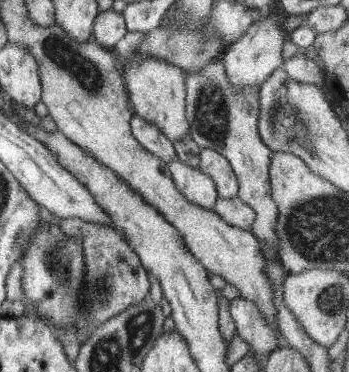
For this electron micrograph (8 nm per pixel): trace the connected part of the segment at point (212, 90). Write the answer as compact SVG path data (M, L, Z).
M222 58L213 60L205 69L200 69L197 73L187 72L186 78L186 118L189 122L189 135L200 148L214 149L226 157L235 172L238 179L238 196L250 208L256 211L256 218L253 222L251 233L266 241L267 246L273 247L277 253L277 263L283 267L279 259L279 243L274 228L278 218L278 207L272 198L272 185L270 182L270 163L272 158L272 149L265 145L258 132L258 114L260 101L260 86L238 88L231 83L227 77L224 61Z

